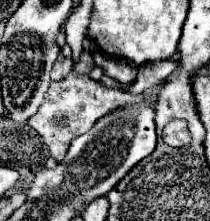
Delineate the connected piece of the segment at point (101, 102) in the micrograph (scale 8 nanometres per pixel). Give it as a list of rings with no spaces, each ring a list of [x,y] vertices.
[[[83,49],[81,57],[73,65],[73,71],[63,81],[49,85],[49,91],[47,91],[47,97],[45,97],[43,105],[27,121],[43,137],[43,141],[45,141],[51,157],[58,163],[61,163],[65,158],[65,153],[67,153],[71,141],[77,135],[87,133],[99,117],[107,115],[109,111],[117,109],[117,107],[129,105],[129,103],[141,103],[141,101],[147,101],[151,105],[157,103],[155,95],[149,97],[149,95],[133,95],[133,93],[127,93],[127,91],[121,91],[121,89],[107,89],[99,81],[89,79],[87,77],[87,71],[91,69],[89,63],[93,63],[93,57],[91,57],[89,49]]]

